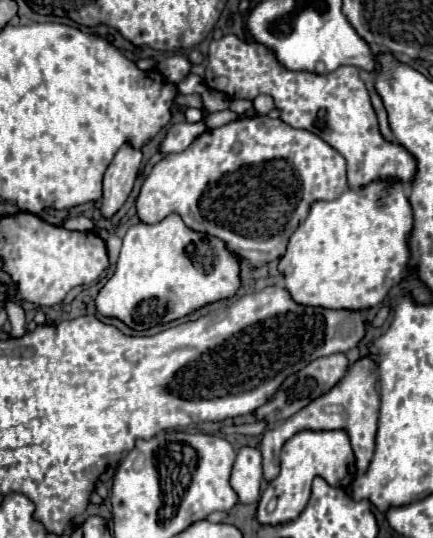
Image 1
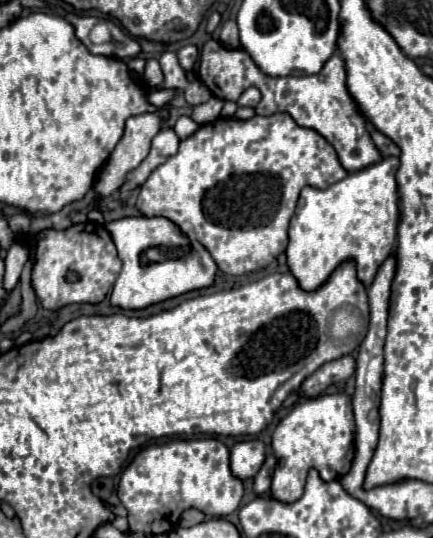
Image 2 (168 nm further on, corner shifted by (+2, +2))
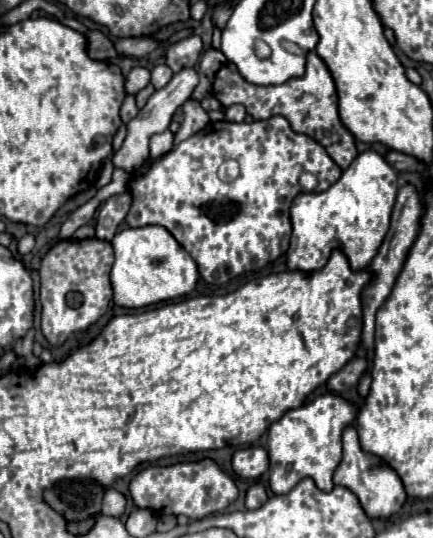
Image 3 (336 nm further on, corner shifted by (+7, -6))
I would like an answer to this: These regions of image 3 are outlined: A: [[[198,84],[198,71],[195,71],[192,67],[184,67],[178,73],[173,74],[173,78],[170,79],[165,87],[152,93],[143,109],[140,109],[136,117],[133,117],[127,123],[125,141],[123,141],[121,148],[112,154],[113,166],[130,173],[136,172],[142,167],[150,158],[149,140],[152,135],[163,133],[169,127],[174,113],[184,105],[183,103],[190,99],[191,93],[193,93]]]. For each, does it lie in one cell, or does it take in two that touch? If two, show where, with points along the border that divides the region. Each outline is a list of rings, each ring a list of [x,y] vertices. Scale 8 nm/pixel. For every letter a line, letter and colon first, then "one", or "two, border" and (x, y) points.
A: one

